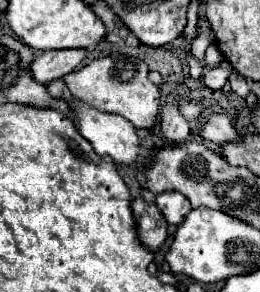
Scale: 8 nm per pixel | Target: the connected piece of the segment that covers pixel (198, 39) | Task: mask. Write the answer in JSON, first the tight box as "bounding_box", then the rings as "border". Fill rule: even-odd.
{"bounding_box":[191,32,213,56],"border":[[[197,32],[197,36],[195,36],[195,40],[193,40],[193,44],[191,44],[191,50],[193,50],[193,54],[195,56],[205,56],[205,50],[207,50],[207,46],[213,42],[213,38],[209,36],[209,34],[205,34],[205,32]]]}

